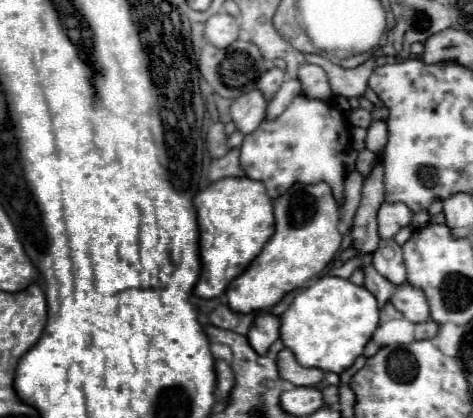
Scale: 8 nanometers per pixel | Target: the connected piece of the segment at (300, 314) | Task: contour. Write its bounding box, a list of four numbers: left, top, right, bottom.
[280,276,378,374]

